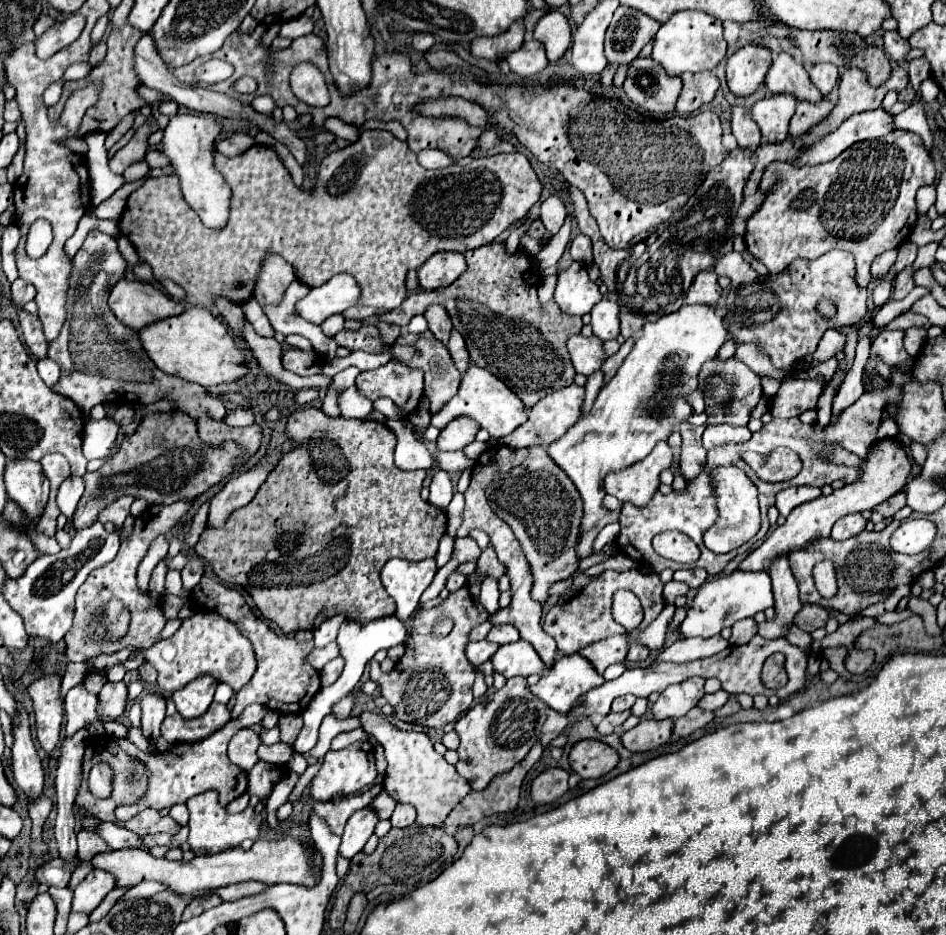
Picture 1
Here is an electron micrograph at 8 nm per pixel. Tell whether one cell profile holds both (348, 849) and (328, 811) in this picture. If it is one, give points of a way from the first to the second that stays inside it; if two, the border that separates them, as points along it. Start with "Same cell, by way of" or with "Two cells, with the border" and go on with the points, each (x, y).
Two cells, with the border (341, 836), (344, 832), (344, 827), (346, 826), (348, 819), (354, 813), (360, 811), (360, 809), (370, 806)

